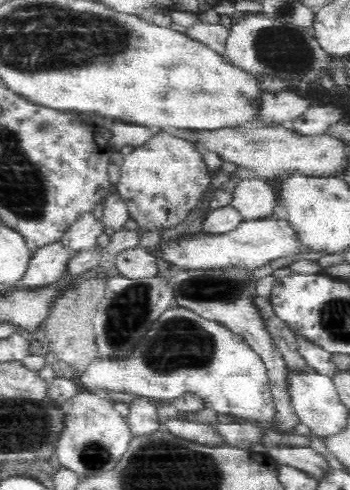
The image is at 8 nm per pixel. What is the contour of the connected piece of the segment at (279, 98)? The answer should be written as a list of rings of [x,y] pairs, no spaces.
[[[288,86],[275,92],[264,91],[262,99],[262,111],[257,122],[267,125],[286,124],[285,126],[288,128],[298,116],[303,115],[308,108],[314,106],[314,103],[306,98],[304,93],[295,87]]]

